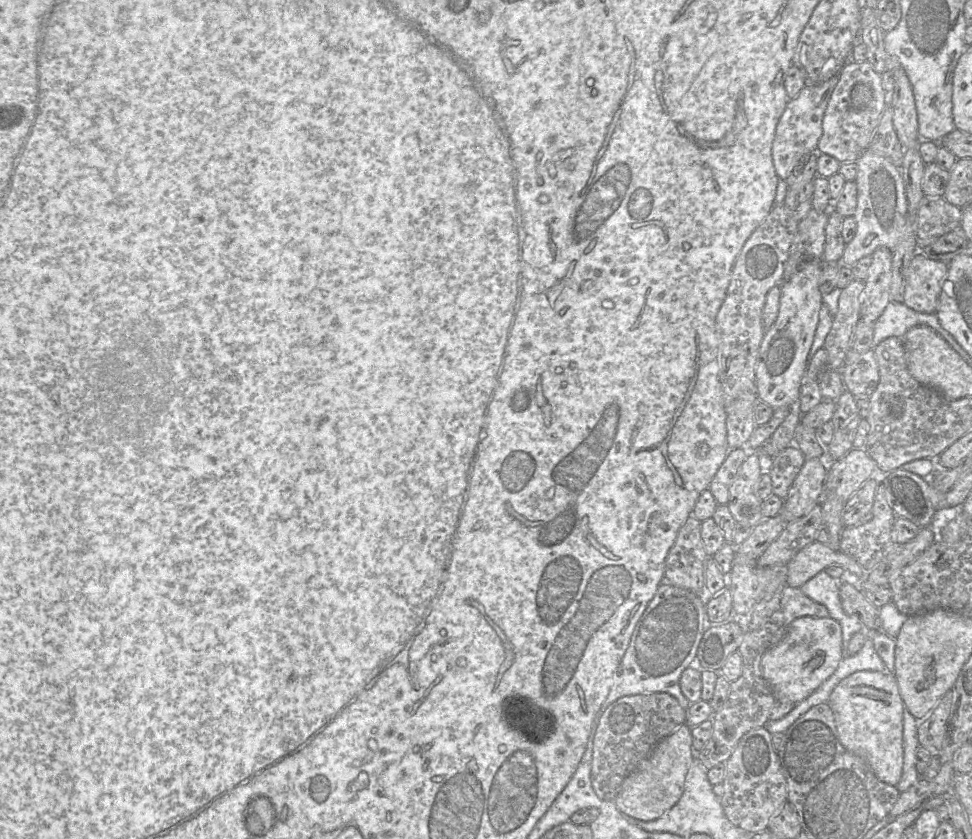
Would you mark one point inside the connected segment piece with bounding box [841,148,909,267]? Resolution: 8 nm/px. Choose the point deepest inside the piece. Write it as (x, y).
(881, 215)

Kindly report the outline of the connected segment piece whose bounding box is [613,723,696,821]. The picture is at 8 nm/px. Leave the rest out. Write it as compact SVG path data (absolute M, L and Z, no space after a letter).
M685 723L663 738L640 764L623 781L614 804L623 814L642 821L652 821L672 808L682 796L688 769L696 752L692 746L691 728Z

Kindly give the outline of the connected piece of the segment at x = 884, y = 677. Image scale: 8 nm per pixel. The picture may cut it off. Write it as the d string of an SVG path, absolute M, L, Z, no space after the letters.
M875 671L855 672L834 688L828 704L833 711L842 746L862 757L880 781L897 786L903 771L905 707L894 675Z

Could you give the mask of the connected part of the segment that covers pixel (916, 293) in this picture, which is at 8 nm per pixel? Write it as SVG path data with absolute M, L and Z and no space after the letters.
M918 252L908 267L904 286L904 304L922 313L936 313L948 264Z

